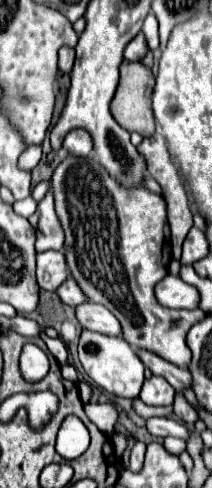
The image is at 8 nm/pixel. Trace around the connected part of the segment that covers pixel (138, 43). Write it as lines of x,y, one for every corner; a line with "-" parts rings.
138,34
138,36
128,44
128,48
124,50
124,58
130,60
130,62
142,60
144,54
146,54
146,50
148,50
148,48
146,48
146,40
144,40
142,34

